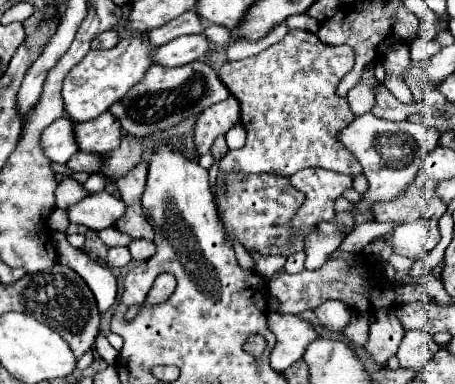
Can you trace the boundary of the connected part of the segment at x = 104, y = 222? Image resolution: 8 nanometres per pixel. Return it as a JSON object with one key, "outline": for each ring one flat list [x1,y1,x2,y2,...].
{"outline":[[100,191,94,195,86,195,82,201,74,203,66,211,68,211,70,223,80,223,80,225,86,225,88,229,100,231,104,227,114,225,114,221,124,215,126,205,122,199,106,191]]}

